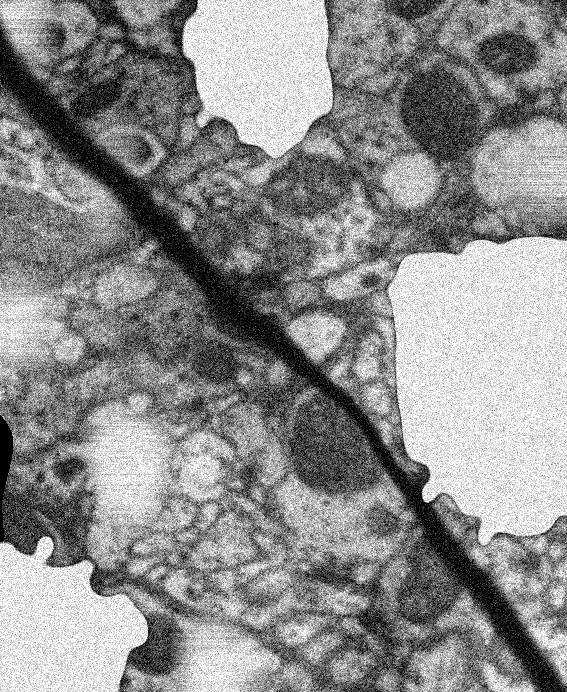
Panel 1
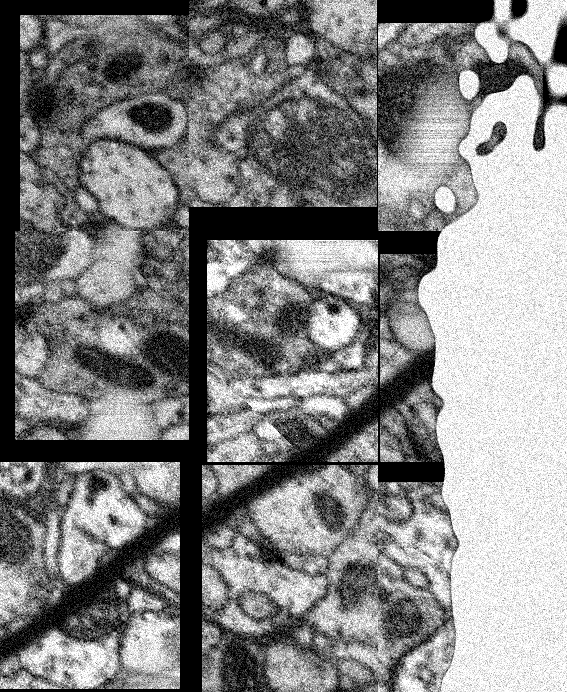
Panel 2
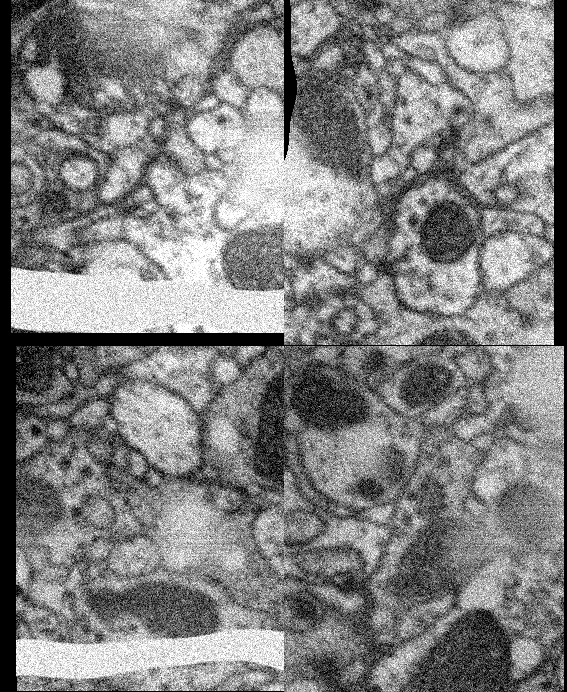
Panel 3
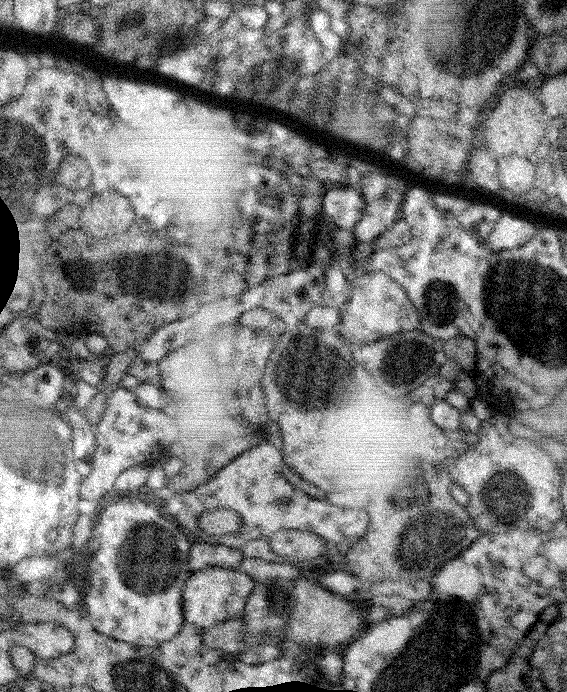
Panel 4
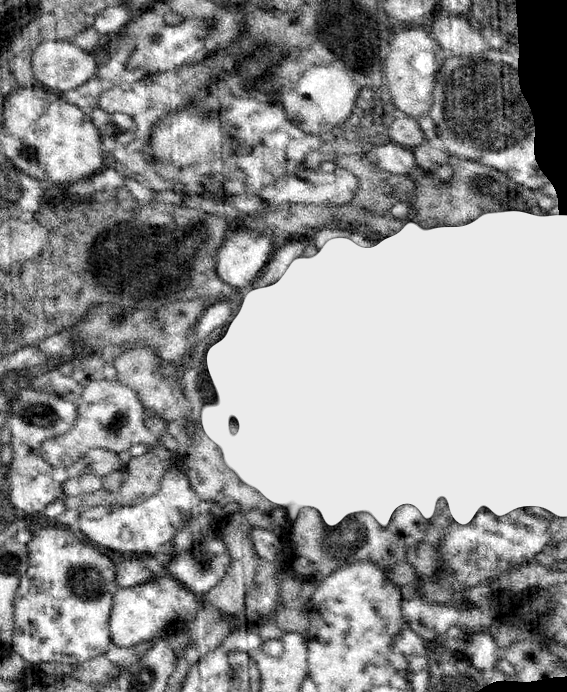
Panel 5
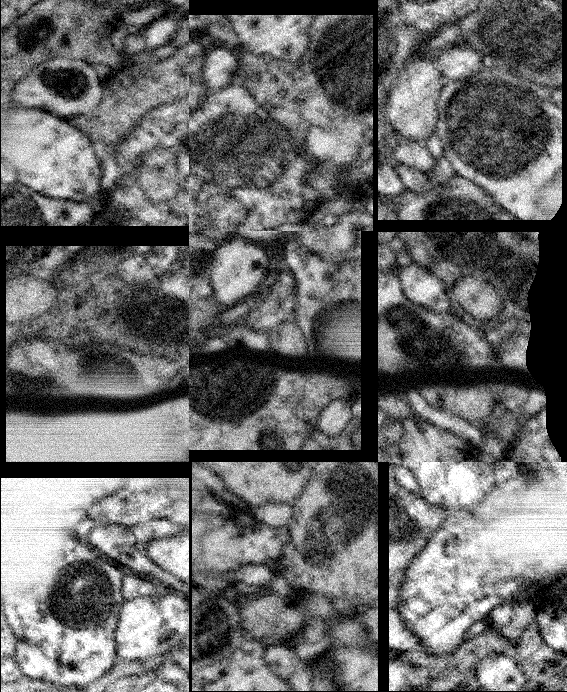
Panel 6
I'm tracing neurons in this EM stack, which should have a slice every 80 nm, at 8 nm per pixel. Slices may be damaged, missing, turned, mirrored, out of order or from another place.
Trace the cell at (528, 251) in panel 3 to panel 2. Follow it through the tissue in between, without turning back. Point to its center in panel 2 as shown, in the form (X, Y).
(152, 641)

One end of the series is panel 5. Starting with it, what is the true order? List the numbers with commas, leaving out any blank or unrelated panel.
5, 1, 6, 2, 4, 3

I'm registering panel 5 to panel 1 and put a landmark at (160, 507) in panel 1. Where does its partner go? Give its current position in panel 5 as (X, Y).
(75, 450)

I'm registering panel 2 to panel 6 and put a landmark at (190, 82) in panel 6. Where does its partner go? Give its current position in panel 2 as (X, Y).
(261, 68)

